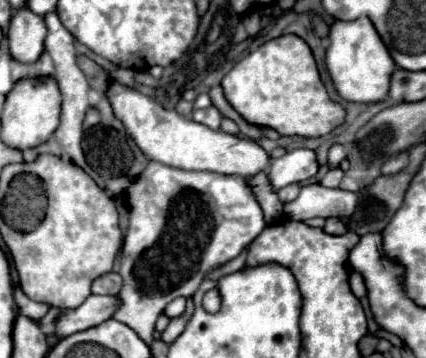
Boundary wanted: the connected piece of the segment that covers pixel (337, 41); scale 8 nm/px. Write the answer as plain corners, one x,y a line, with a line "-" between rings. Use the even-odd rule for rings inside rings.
360,16
356,20
338,20
330,28
330,46
326,50
326,66
338,94
348,102
380,102
388,96
394,60
380,40
374,24

